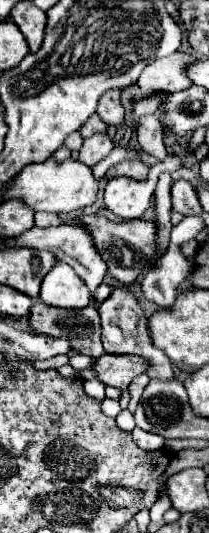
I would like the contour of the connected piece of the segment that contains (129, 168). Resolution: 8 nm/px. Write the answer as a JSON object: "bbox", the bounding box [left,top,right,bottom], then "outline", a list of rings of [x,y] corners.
{"bbox":[105,160,149,180],"outline":[[[123,160],[107,170],[105,180],[111,180],[115,176],[129,176],[133,180],[145,180],[147,172],[149,172],[149,166],[143,164],[141,160]]]}

